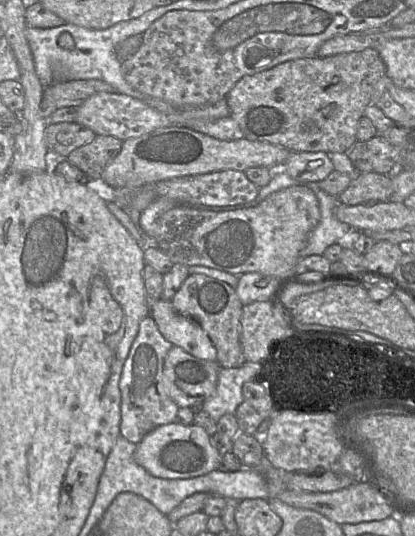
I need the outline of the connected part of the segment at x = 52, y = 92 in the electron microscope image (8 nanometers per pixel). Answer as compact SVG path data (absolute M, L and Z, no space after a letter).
M84 79L53 83L45 87L45 98L56 109L81 105L87 98L99 93L117 93L112 85L99 79Z

